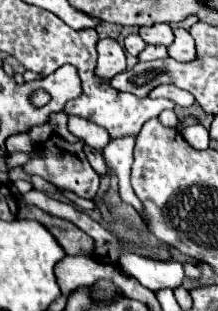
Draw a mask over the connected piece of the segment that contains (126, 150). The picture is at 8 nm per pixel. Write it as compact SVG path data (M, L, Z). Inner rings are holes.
M125 135L121 139L111 141L103 149L103 157L105 157L109 169L119 177L119 193L121 193L121 199L125 203L131 203L135 207L135 211L139 213L139 217L145 221L145 217L141 213L143 211L143 205L137 199L137 195L133 193L131 183L129 183L129 169L131 169L131 163L133 163L133 147L135 147L135 137L133 135Z

